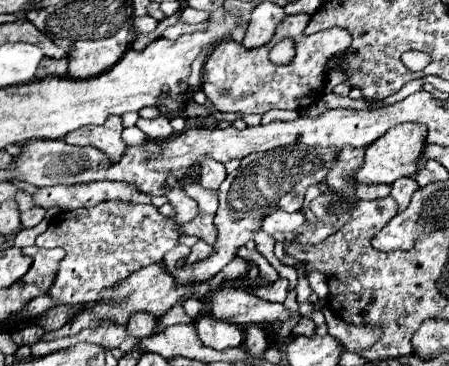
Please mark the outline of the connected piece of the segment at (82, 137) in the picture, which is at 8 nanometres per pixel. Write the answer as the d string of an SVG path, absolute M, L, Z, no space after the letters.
M111 115L101 127L81 127L77 131L71 131L69 135L63 137L65 143L69 145L91 145L101 149L111 163L117 163L125 151L125 143L121 139L121 117Z

